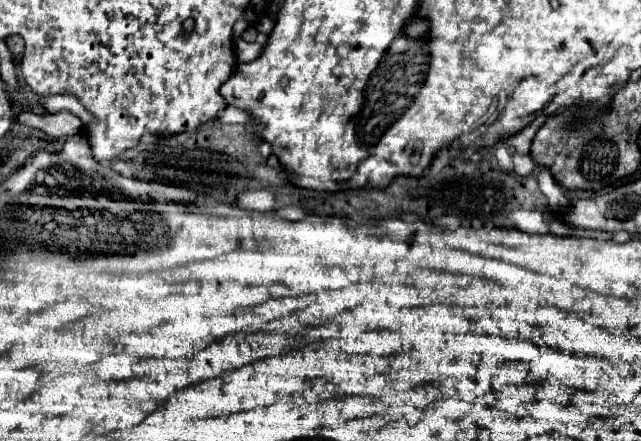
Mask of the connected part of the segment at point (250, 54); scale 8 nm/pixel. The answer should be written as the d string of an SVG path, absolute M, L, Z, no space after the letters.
M243 39L235 41L235 55L239 63L249 63L253 59L257 59L263 53L263 45L259 43L247 43Z

